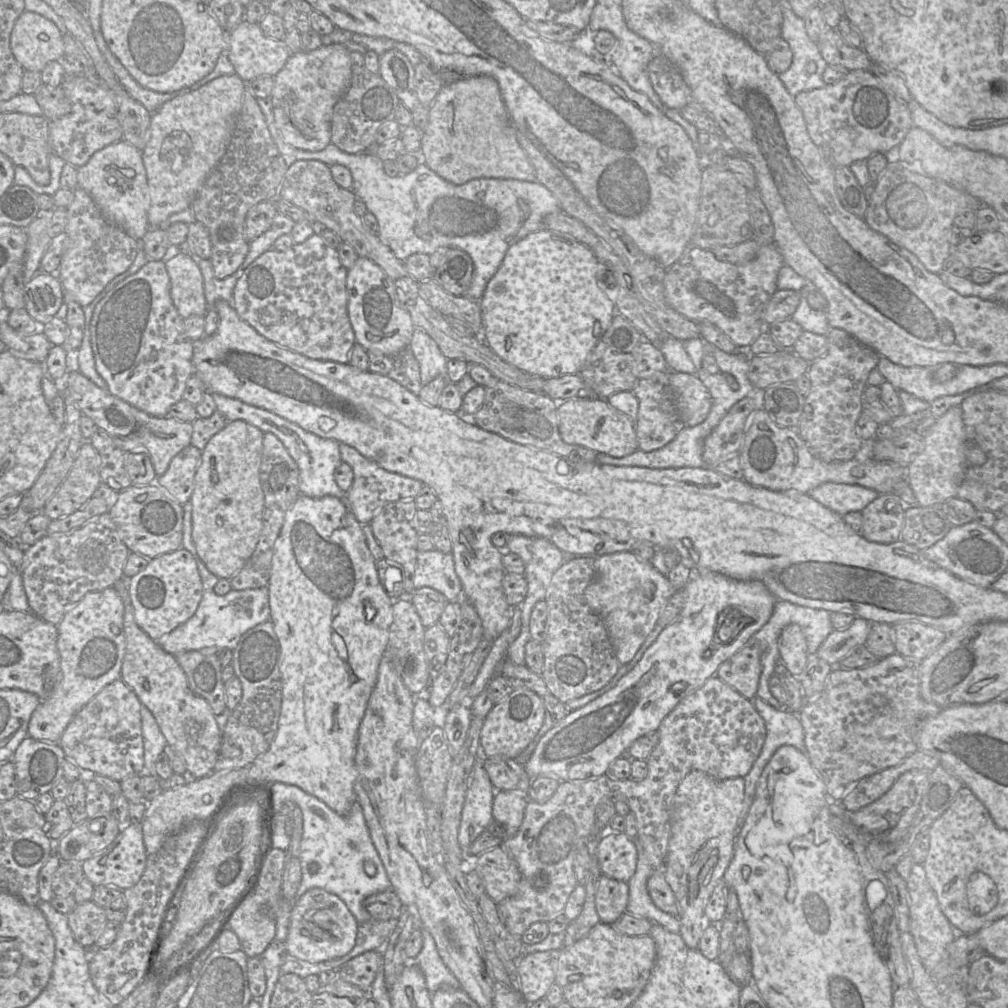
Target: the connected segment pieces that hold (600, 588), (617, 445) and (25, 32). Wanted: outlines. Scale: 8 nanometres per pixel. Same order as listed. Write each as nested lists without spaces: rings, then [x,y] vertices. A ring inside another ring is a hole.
[[[630,551],[598,556],[595,558],[594,569],[595,578],[585,590],[585,599],[591,610],[602,619],[619,664],[627,665],[653,631],[662,609],[677,591],[667,576],[659,573],[650,562],[639,560]]]
[[[570,399],[557,403],[558,428],[564,442],[622,458],[638,450],[635,422],[611,407],[606,399]]]
[[[24,11],[12,29],[10,47],[24,70],[41,72],[49,62],[62,56],[63,34],[44,16]]]

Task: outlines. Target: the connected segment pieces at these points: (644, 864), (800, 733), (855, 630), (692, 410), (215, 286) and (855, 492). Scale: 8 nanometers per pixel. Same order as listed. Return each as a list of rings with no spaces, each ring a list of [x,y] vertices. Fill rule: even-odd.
[[[638,838],[632,839],[637,849],[638,863],[634,875],[627,882],[629,899],[626,913],[643,917],[652,923],[658,923],[673,933],[680,932],[678,916],[659,909],[652,901],[647,890],[647,881],[654,868],[650,865]]]
[[[755,697],[750,701],[765,722],[766,739],[759,757],[744,777],[745,795],[743,810],[738,820],[738,829],[741,829],[745,822],[756,795],[760,776],[772,755],[783,745],[794,746],[807,754],[804,731],[798,714],[787,709],[775,709],[761,698]]]
[[[856,617],[848,627],[834,629],[819,646],[815,655],[833,667],[838,666],[853,648],[866,645],[872,625],[872,622]]]
[[[672,372],[669,384],[679,416],[685,427],[702,423],[711,409],[709,391],[696,374]]]
[[[196,255],[192,256],[199,266],[204,280],[205,298],[209,308],[219,300],[231,302],[233,291],[237,281],[243,275],[243,270],[236,270],[233,274],[224,279],[218,279],[214,275],[214,270],[210,259],[202,259]]]
[[[826,482],[809,493],[813,499],[842,517],[849,512],[861,512],[879,497],[873,489],[859,485]]]

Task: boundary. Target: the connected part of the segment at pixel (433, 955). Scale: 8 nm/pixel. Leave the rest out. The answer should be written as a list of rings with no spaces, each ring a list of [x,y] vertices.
[[[421,928],[423,945],[416,957],[410,963],[422,971],[428,991],[433,994],[440,988],[460,988],[457,978],[447,968],[440,957],[435,941],[425,928]]]

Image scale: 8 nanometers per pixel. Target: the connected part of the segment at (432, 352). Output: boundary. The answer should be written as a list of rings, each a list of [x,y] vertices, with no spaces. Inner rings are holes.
[[[419,327],[414,328],[409,347],[419,364],[422,386],[447,373],[448,359],[424,330]]]

